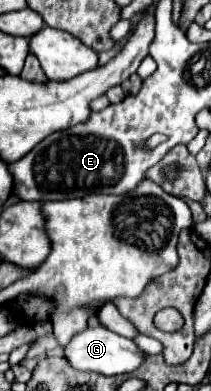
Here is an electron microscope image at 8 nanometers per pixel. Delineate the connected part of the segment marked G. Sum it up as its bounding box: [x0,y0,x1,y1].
[65,327,145,375]

